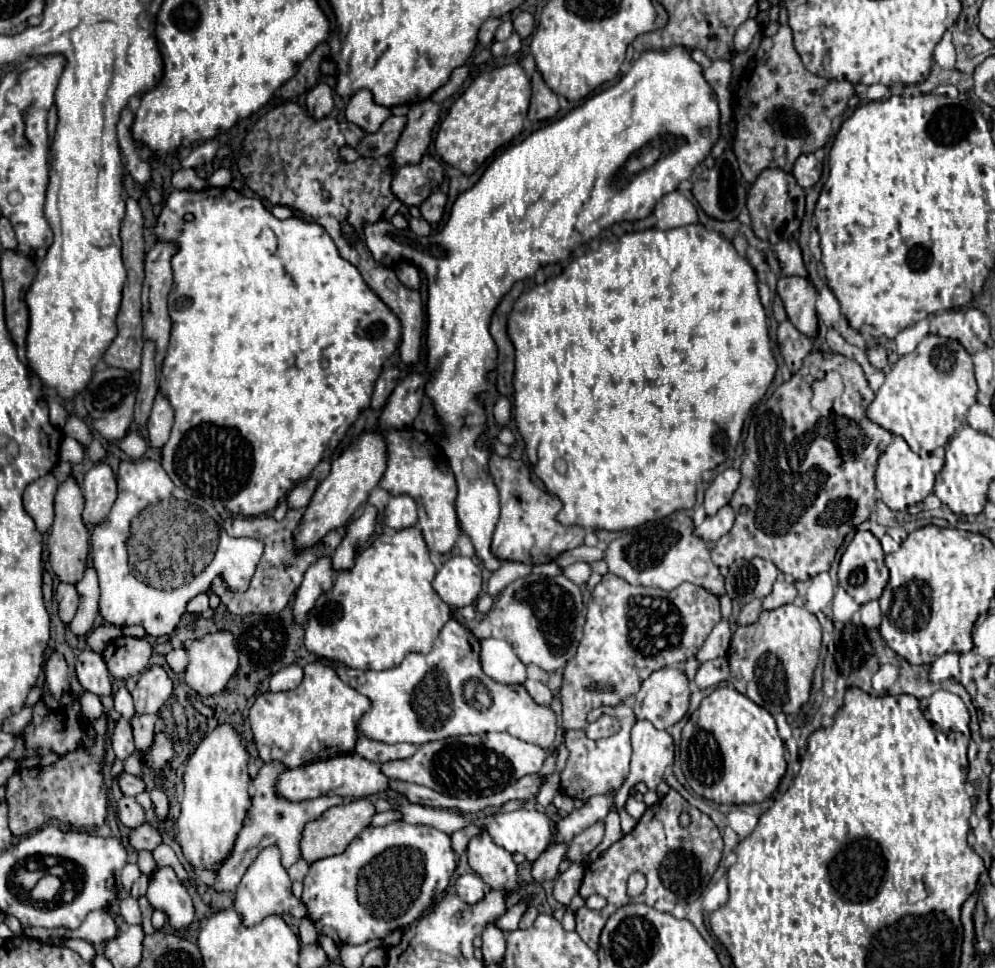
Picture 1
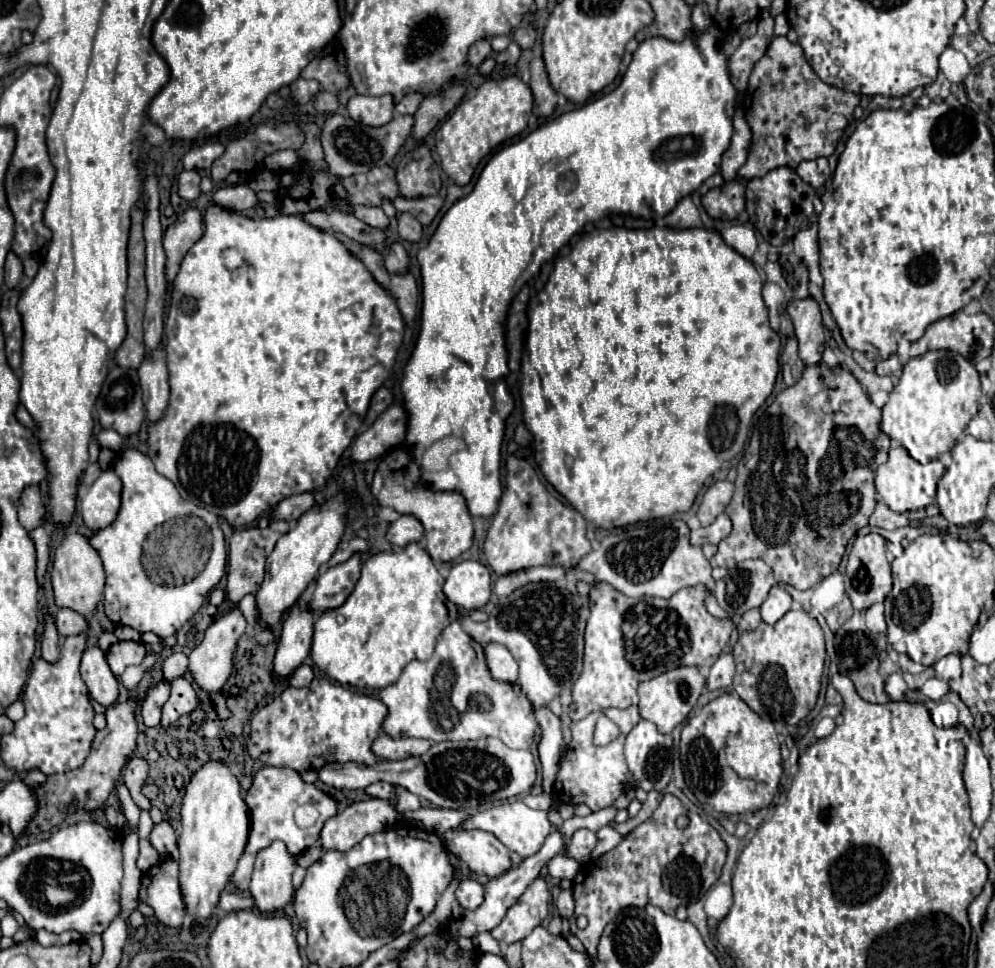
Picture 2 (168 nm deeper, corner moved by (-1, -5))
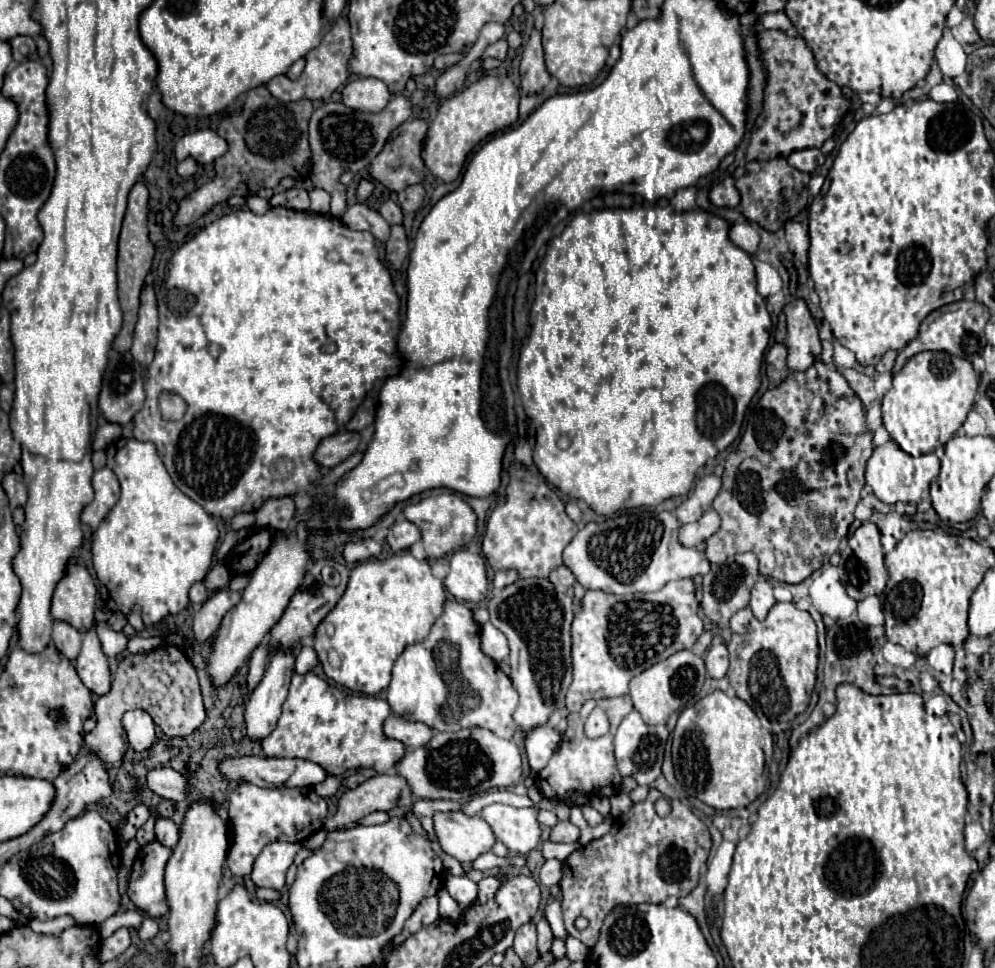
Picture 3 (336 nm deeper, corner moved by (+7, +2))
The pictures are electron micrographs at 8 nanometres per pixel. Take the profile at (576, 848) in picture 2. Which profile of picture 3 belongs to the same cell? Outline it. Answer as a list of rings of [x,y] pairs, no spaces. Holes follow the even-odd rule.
[[[558,822],[550,830],[550,840],[552,842],[578,842],[580,830],[572,822]]]

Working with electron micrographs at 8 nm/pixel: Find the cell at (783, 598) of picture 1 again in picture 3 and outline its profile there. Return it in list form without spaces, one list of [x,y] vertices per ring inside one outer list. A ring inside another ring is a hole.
[[[758,580],[752,588],[750,596],[750,608],[758,620],[764,620],[768,610],[774,606],[774,594],[772,594],[772,584],[768,580]]]

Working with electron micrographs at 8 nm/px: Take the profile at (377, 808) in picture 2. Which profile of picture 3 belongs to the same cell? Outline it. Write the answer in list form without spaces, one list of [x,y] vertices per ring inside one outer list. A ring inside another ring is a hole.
[[[378,774],[354,790],[346,790],[338,802],[338,812],[326,820],[324,828],[332,830],[346,830],[358,824],[360,818],[372,812],[388,812],[396,808],[400,792],[406,788],[406,780],[398,774]]]

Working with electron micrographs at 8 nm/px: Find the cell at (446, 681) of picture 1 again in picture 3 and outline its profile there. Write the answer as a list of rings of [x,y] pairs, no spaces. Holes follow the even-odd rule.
[[[446,600],[444,612],[434,622],[430,634],[422,642],[406,646],[398,656],[386,700],[394,714],[426,722],[438,732],[480,726],[510,740],[518,730],[512,720],[518,706],[518,692],[496,662],[482,652],[480,624],[474,620],[472,610],[458,600]]]

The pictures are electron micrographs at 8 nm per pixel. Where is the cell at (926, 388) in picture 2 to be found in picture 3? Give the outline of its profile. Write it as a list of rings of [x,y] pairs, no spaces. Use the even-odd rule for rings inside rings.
[[[920,352],[912,356],[906,366],[894,376],[892,388],[882,398],[882,420],[890,434],[890,438],[908,454],[920,456],[926,452],[934,452],[938,444],[946,444],[954,432],[962,426],[968,412],[972,410],[974,398],[978,390],[978,374],[966,358],[952,356],[948,352]]]

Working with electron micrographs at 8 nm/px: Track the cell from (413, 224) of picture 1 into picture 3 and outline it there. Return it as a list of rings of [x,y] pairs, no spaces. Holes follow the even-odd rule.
[[[386,200],[386,202],[380,204],[380,214],[384,216],[384,220],[386,220],[388,224],[402,224],[402,210],[400,210],[400,206],[398,206],[396,202],[392,202],[392,200]]]

